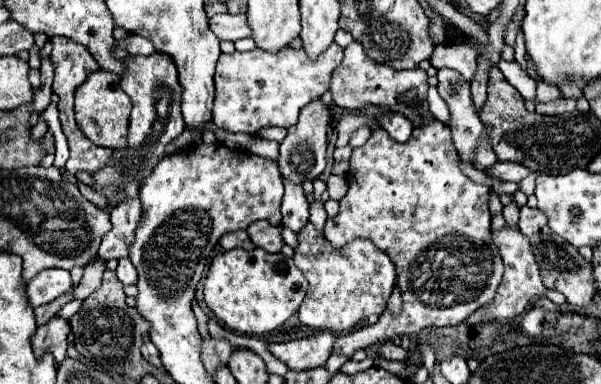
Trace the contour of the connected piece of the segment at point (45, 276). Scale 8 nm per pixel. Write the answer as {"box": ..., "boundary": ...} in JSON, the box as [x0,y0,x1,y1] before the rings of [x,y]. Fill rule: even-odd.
{"box":[27,270,71,306],"boundary":[[[43,270],[39,276],[31,278],[31,284],[27,284],[27,294],[31,300],[31,306],[43,306],[47,302],[53,302],[57,296],[67,292],[71,288],[71,274],[67,270]]]}

